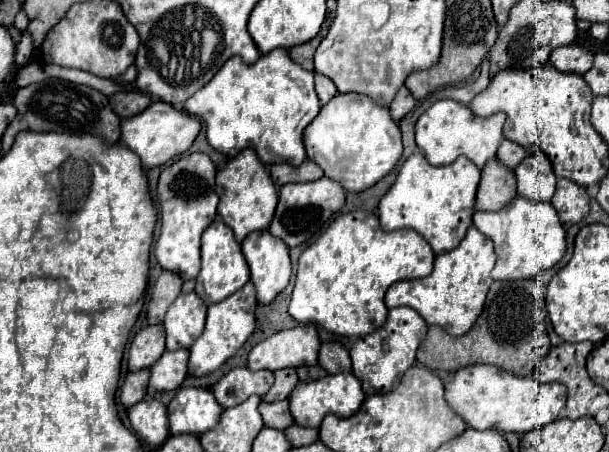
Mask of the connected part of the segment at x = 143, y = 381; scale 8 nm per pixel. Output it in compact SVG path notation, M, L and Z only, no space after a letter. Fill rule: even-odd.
M150 371L128 373L128 377L124 379L124 385L120 389L120 403L124 407L132 407L134 403L142 401L146 397L148 379L150 379Z

